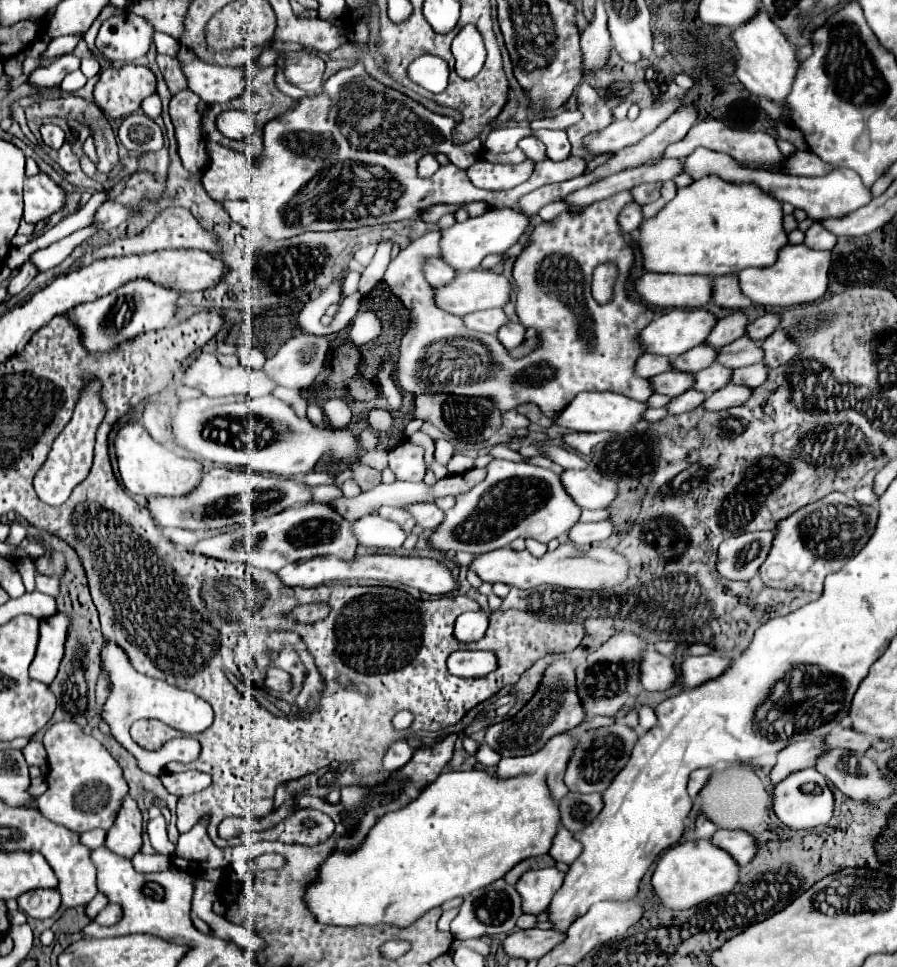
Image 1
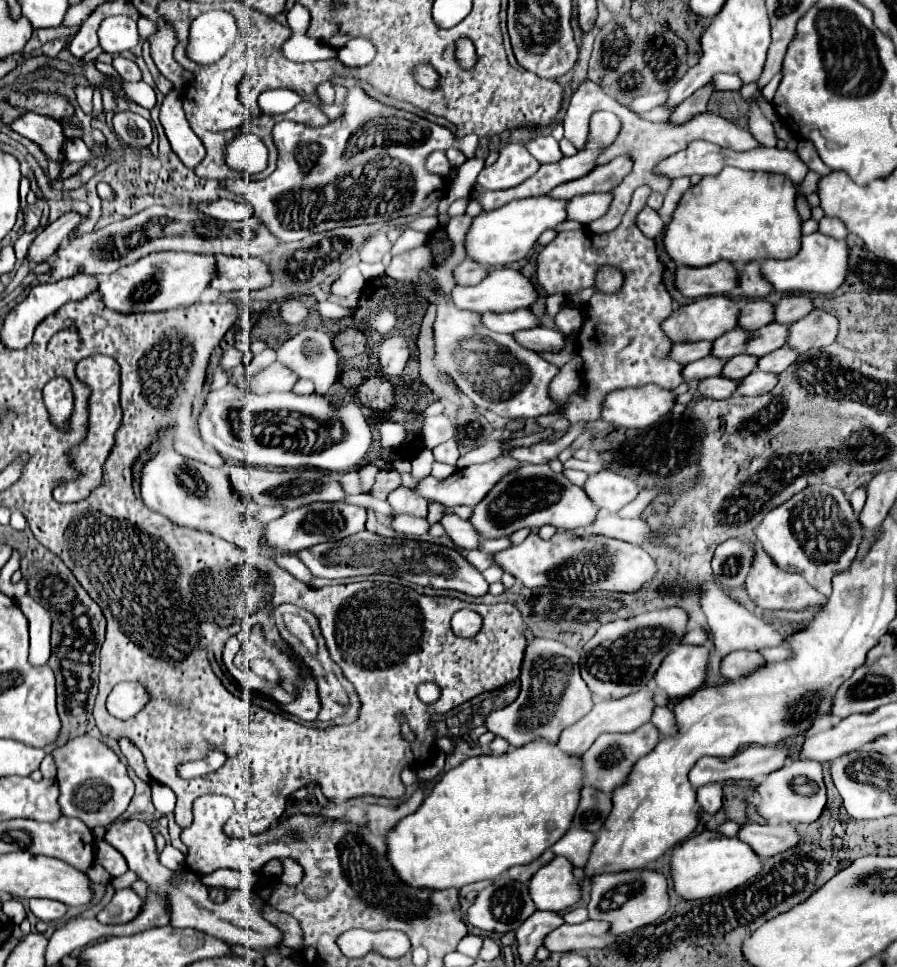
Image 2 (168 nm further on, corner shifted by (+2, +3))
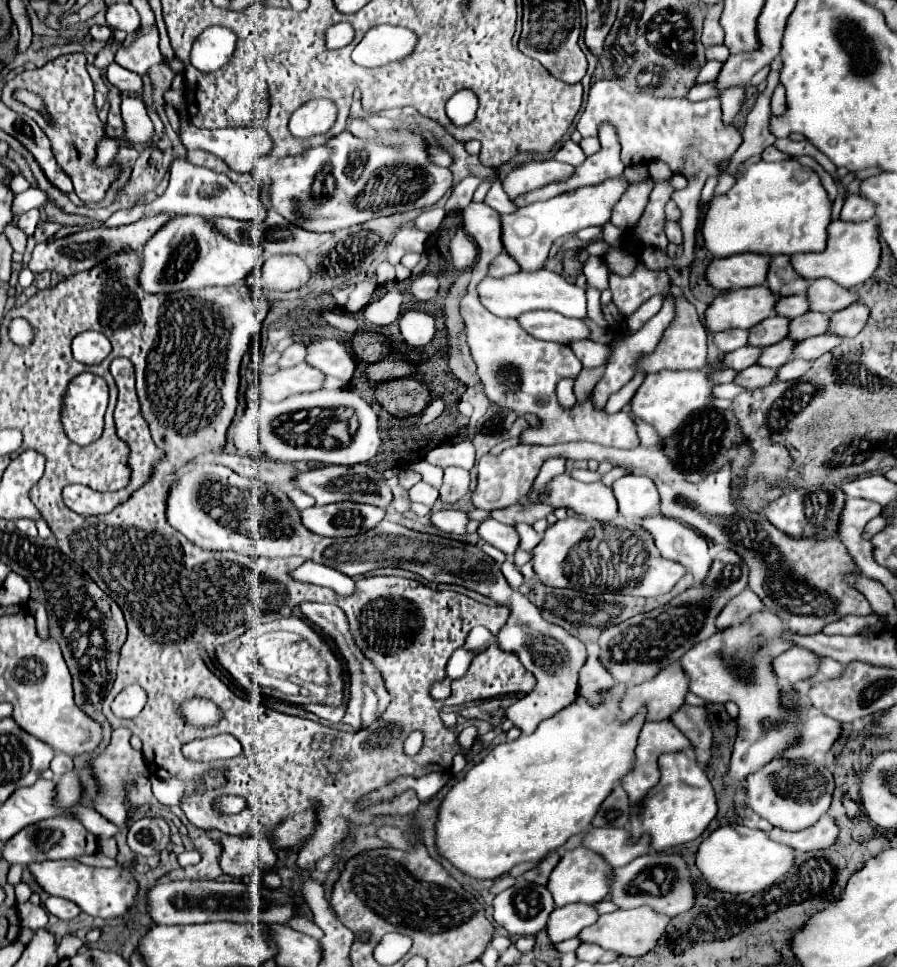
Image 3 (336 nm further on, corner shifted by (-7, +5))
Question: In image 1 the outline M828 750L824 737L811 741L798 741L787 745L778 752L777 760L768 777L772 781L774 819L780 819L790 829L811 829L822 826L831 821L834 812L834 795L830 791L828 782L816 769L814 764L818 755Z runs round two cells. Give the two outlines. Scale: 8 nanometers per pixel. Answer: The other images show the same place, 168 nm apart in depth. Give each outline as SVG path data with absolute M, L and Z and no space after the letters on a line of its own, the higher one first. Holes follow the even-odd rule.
M824 737L787 745L785 749L778 752L777 760L768 775L772 785L779 785L780 781L785 781L786 777L792 773L814 768L818 755L827 750Z
M802 769L780 781L773 788L772 815L790 829L811 829L831 821L834 812L834 795L828 782L816 769Z

